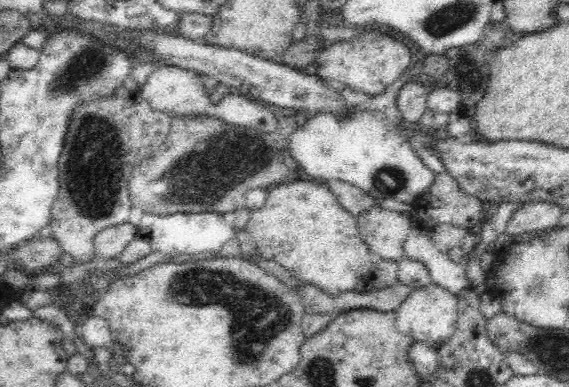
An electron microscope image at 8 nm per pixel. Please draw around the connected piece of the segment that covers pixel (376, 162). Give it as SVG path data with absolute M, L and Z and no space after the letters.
M411 72L403 73L393 84L390 84L382 93L369 97L362 104L356 105L354 111L339 116L335 113L317 113L302 126L291 133L289 153L290 156L309 175L311 181L329 184L329 182L343 182L361 189L378 198L395 198L399 202L413 204L417 198L431 187L434 182L434 173L417 157L412 144L406 140L405 135L399 131L397 124L401 122L401 113L397 109L397 94L405 82L413 80Z

